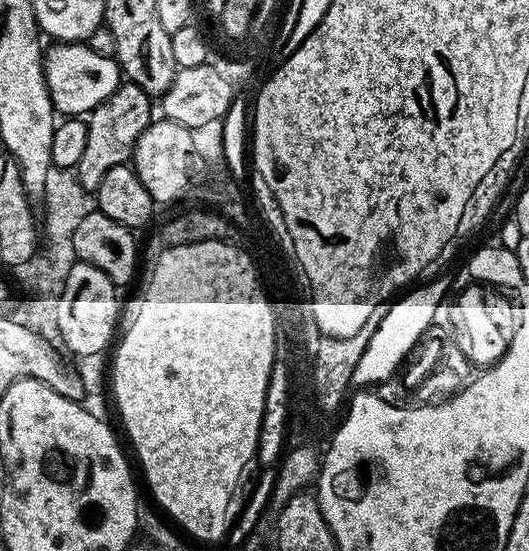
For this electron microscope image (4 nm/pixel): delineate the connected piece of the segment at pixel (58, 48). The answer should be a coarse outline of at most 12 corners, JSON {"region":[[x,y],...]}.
{"region":[[88,44],[47,45],[55,111],[86,116],[123,81]]}

